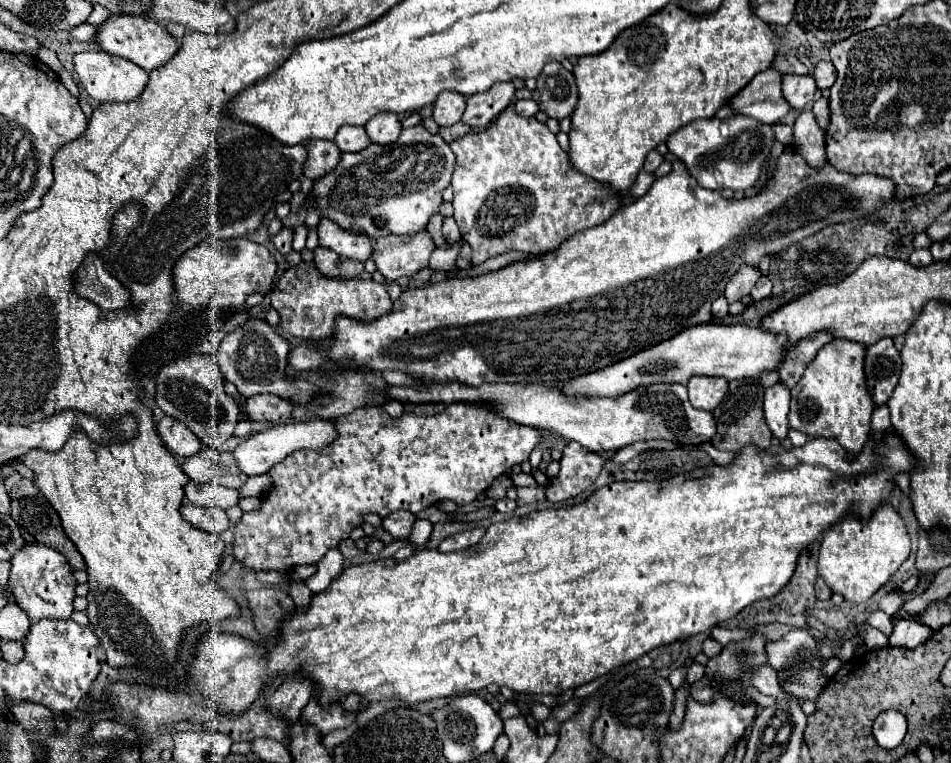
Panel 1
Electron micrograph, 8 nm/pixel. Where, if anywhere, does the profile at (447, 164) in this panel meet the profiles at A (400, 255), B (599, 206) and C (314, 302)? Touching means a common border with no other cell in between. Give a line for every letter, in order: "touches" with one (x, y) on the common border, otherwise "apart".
A: touches (399, 234)
B: touches (454, 163)
C: apart

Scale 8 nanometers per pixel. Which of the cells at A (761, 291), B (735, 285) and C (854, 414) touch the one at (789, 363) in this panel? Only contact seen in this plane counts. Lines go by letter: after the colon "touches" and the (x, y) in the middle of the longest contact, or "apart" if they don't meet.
A: apart
B: apart
C: touches (809, 362)

